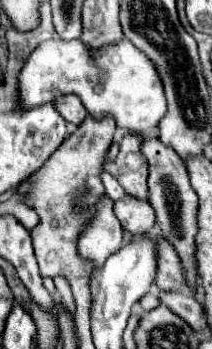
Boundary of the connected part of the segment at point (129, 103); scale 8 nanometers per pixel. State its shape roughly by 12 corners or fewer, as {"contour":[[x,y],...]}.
{"contour":[[48,40],[18,80],[22,110],[58,94],[140,134],[166,112],[150,58]]}

